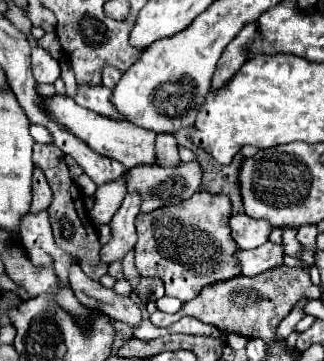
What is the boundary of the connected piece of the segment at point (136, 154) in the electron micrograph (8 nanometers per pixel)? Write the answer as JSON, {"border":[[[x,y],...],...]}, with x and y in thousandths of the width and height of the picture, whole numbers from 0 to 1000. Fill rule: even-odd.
{"border":[[[179,258],[160,269],[130,269],[130,302],[142,302],[142,313],[154,313],[154,330],[173,335],[173,346],[204,357],[210,368],[228,368],[284,418],[370,446],[389,468],[401,468],[414,457],[438,457],[438,452],[475,452],[481,368],[463,357],[401,346],[395,335],[352,335],[352,330],[315,324],[290,307],[272,307],[272,302],[253,302],[247,291],[235,291],[235,280],[222,269],[179,263]]]}

